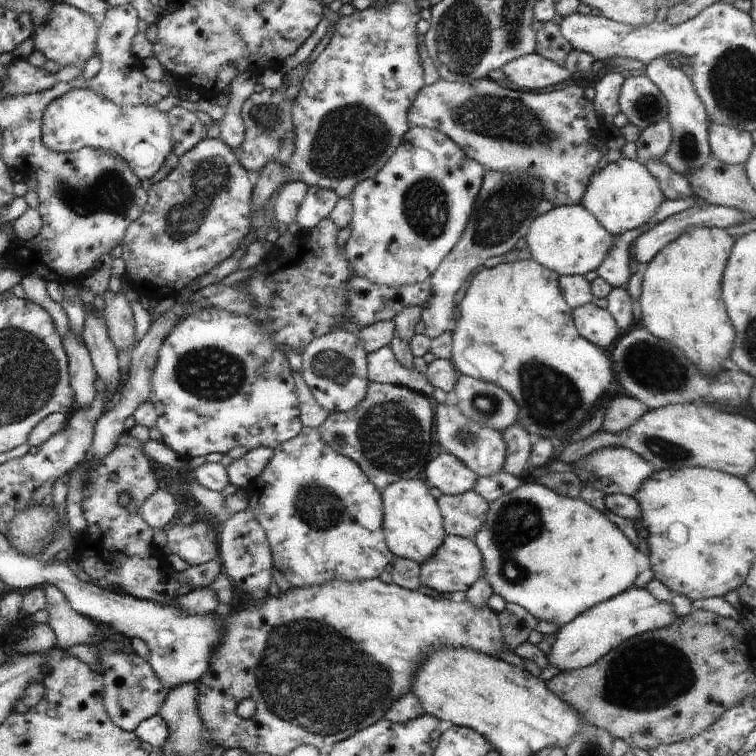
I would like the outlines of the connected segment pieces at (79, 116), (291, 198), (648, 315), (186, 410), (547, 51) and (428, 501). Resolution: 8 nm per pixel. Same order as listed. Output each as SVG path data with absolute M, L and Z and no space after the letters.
M85 86L70 90L47 108L43 121L43 142L56 153L72 153L87 147L117 153L130 163L142 180L157 174L167 156L174 152L172 122L167 111L159 110L156 105L120 107Z
M303 181L285 183L278 192L273 218L283 224L298 222L300 206L305 202L310 186Z
M691 227L663 245L641 276L641 318L637 324L681 350L703 374L719 370L733 344L733 328L725 316L719 290L733 241L722 228Z
M209 309L192 314L166 336L152 378L151 402L158 412L157 428L165 441L181 458L197 458L213 452L229 454L237 447L252 451L259 447L276 449L297 438L303 430L300 400L289 366L269 328L247 315Z
M552 21L544 22L534 32L534 52L557 66L564 66L565 57L572 50L572 46L561 36L558 25Z
M425 478L399 479L381 490L386 521L387 542L395 556L416 560L419 564L434 556L448 534L438 499L431 496Z

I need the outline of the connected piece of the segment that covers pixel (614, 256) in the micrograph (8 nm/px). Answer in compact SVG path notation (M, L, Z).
M643 223L637 228L626 230L621 234L611 234L611 246L603 257L603 260L597 266L597 274L607 284L613 287L623 287L629 280L629 257L628 257L628 245L639 234L647 231L654 224Z

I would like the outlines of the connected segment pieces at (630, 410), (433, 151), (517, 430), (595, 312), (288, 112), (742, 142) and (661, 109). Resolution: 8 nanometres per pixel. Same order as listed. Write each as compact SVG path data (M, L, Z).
M617 395L603 415L602 430L618 433L631 426L648 408L634 398Z
M412 126L403 144L383 170L376 174L375 178L358 184L351 193L354 215L352 235L346 242L346 254L355 276L368 278L385 286L412 285L429 280L439 265L446 260L446 256L462 240L484 171L484 167L479 166L463 147L445 133Z
M517 422L500 433L506 448L502 470L507 474L519 477L527 464L532 438Z
M593 302L572 309L571 318L577 334L600 349L609 346L620 335L607 309L597 307Z
M272 89L253 93L245 101L242 117L246 126L246 141L235 152L247 170L259 170L261 172L265 165L277 160L282 146L282 142L279 140L287 135L295 135L293 112L294 100L287 102L284 92L276 92Z
M709 120L707 142L710 154L717 160L730 165L745 163L754 145L747 131L732 126L709 123Z
M636 73L623 79L618 92L618 112L624 114L633 127L643 130L659 119L663 120L667 116L667 107L665 97L645 75Z

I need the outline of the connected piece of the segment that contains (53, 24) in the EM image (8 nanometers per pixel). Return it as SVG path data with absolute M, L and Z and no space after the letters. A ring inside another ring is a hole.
M54 3L45 22L34 29L33 48L43 51L49 60L64 66L79 66L98 52L98 30L101 17L79 10L79 7L69 3Z

